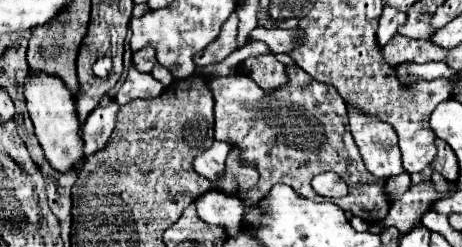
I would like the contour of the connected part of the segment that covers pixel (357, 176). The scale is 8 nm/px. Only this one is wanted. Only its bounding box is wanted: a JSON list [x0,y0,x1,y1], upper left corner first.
[210,66,390,224]

